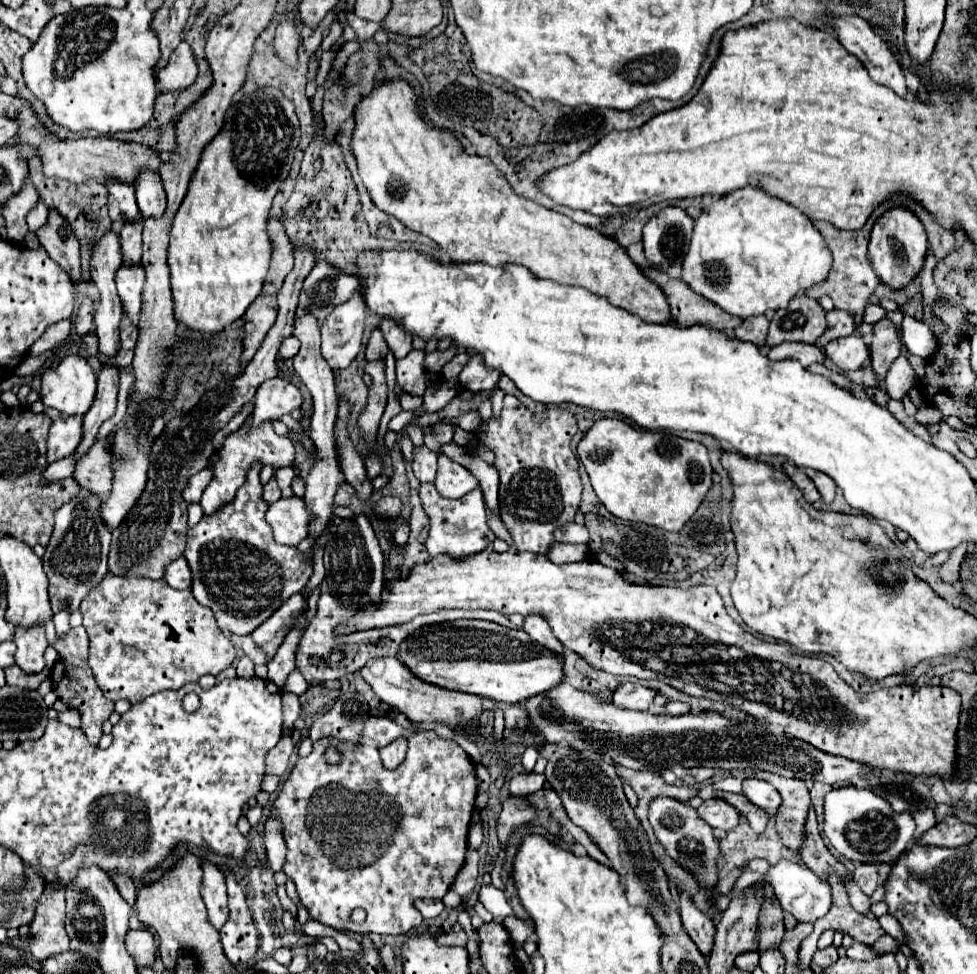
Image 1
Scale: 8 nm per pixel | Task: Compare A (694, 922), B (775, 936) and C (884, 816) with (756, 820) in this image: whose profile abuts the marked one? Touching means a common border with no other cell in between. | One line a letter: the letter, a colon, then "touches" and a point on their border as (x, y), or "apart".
A: apart
B: apart
C: apart

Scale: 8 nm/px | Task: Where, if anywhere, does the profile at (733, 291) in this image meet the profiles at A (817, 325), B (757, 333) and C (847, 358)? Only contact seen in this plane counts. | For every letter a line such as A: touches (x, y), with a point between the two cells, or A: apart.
A: touches (783, 307)
B: touches (754, 315)
C: apart

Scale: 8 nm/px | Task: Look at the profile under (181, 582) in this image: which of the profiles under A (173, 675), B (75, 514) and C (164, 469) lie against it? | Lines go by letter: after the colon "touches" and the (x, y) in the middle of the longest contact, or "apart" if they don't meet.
A: touches (173, 587)
B: apart
C: touches (168, 564)

